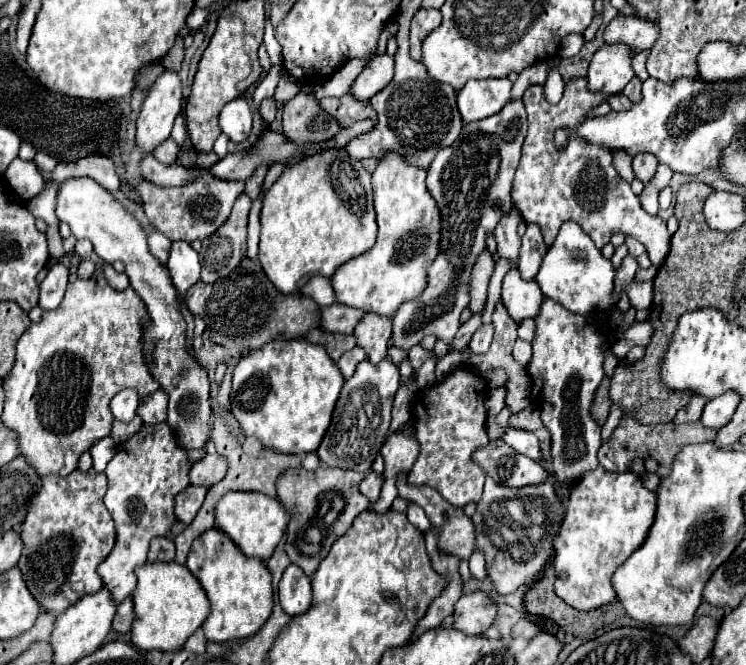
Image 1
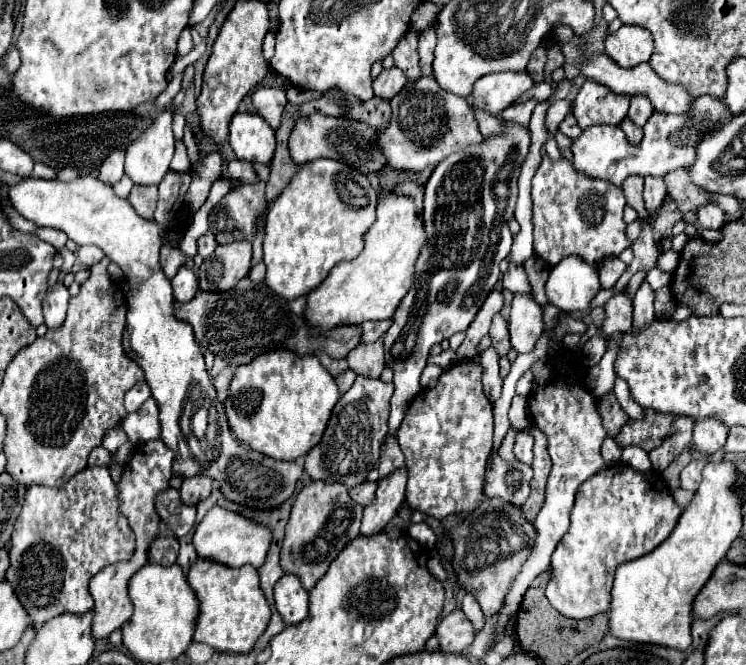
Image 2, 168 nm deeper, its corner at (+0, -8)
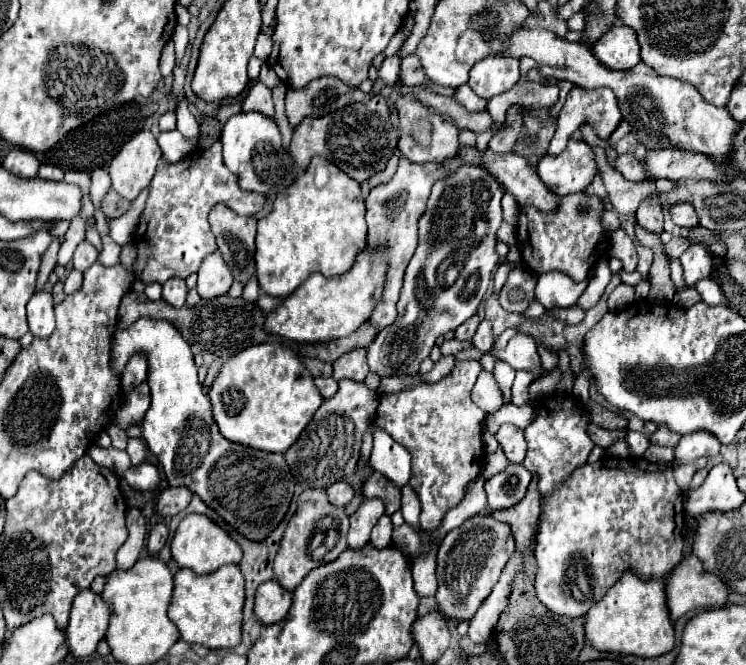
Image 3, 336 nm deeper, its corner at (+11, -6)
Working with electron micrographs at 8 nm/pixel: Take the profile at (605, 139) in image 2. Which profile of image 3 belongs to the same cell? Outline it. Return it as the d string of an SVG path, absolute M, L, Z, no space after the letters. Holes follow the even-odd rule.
M572 139L562 155L542 157L536 169L542 183L556 195L586 191L594 179L594 173L598 171L592 149L586 143Z

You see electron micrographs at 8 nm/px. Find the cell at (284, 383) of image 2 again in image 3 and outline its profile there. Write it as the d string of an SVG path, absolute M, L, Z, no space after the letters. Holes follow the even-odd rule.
M284 343L254 345L230 357L212 383L208 397L222 437L270 453L284 453L324 401L310 371Z

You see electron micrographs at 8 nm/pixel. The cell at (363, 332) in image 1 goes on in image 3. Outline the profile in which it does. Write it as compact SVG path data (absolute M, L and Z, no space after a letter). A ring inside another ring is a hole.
M364 347L352 349L332 363L332 377L336 381L340 381L344 377L352 379L352 381L364 381L366 375L368 375L368 363L366 363Z

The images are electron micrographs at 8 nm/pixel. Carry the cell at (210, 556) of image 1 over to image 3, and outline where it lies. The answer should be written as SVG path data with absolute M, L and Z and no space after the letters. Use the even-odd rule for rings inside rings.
M224 565L208 575L196 575L192 569L178 569L174 575L174 593L168 607L168 617L178 627L180 637L208 649L232 649L242 637L242 607L244 607L244 577L238 565Z

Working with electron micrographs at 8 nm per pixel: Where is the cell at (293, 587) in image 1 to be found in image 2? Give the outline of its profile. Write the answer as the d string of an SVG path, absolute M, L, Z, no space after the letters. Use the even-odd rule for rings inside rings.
M283 575L275 585L275 607L287 625L303 621L309 613L309 591L295 575Z

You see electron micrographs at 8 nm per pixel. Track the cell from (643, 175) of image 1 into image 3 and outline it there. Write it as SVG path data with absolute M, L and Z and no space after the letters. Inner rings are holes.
M654 195L646 197L646 199L640 203L640 207L638 207L638 211L636 211L636 219L638 219L638 225L640 225L642 229L660 235L660 233L664 231L664 215L662 215L660 207L654 205L652 199L654 199Z

